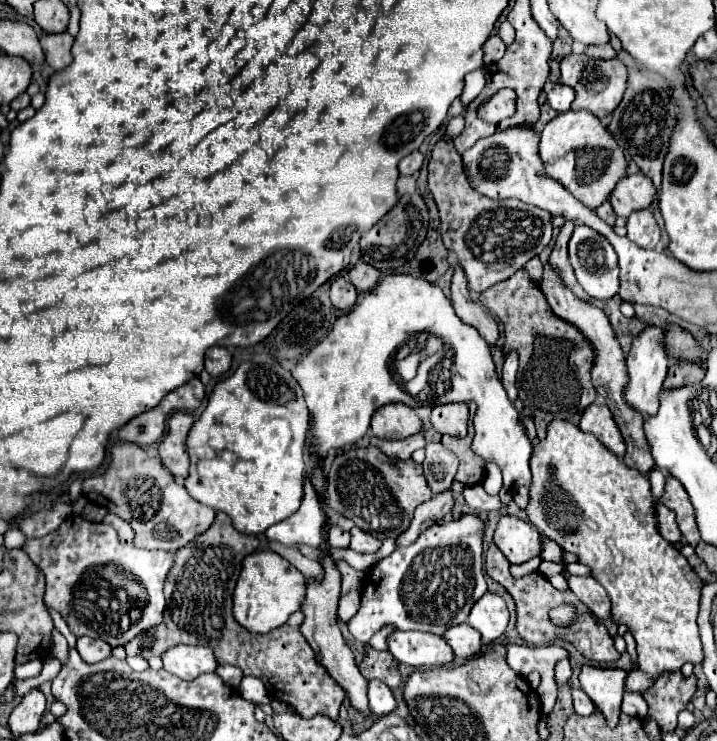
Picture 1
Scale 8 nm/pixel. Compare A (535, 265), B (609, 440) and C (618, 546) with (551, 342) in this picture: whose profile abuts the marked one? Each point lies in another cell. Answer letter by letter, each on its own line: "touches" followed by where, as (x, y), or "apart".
A: touches (530, 277)
B: touches (589, 405)
C: touches (549, 423)

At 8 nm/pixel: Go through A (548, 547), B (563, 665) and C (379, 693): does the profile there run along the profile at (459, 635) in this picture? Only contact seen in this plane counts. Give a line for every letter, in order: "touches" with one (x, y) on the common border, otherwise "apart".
A: apart
B: apart
C: apart

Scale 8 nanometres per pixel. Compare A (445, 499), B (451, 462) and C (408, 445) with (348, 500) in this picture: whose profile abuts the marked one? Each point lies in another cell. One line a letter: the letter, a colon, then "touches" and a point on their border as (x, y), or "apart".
A: touches (413, 515)
B: touches (425, 479)
C: touches (388, 455)

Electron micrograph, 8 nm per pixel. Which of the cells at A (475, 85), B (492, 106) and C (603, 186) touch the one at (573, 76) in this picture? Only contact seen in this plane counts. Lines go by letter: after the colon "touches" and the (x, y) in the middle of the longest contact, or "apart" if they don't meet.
A: apart
B: apart
C: touches (588, 111)

